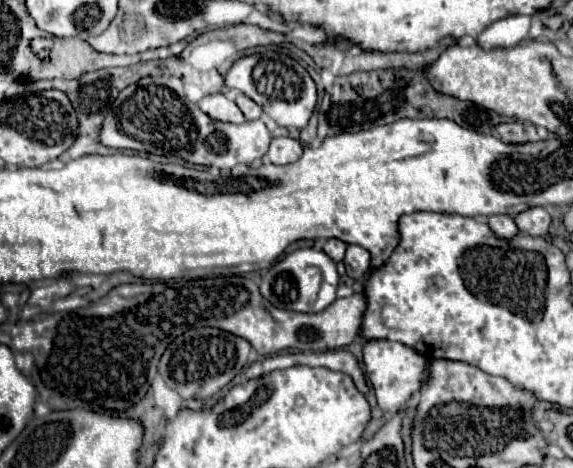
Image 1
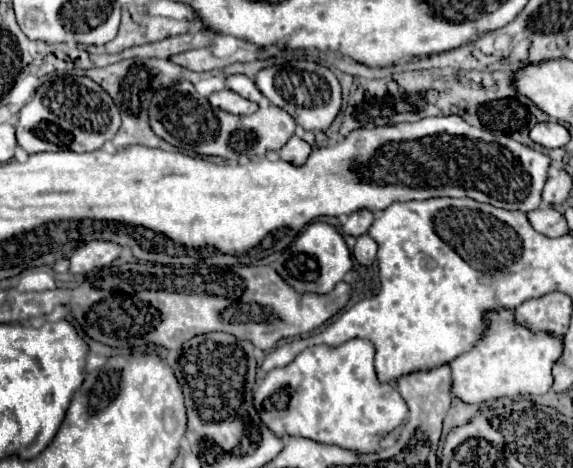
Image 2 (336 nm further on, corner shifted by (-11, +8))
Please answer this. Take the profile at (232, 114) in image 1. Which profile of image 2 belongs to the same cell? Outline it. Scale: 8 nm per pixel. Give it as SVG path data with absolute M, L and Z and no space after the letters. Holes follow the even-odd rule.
M224 88L220 92L214 92L208 96L208 102L224 112L230 112L230 114L254 114L258 110L258 104L238 96L236 92Z

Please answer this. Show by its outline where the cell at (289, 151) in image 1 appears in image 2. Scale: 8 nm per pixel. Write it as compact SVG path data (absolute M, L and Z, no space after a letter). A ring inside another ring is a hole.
M292 136L292 138L280 148L280 158L286 160L286 162L292 162L292 164L296 164L296 166L300 166L300 164L306 162L306 158L310 156L310 152L312 152L312 148L310 148L308 142L304 142L304 140L298 138L298 136Z

